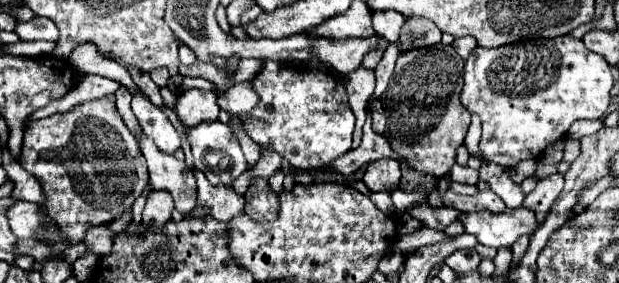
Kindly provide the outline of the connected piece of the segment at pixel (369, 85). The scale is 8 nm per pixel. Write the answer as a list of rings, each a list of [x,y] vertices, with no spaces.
[[[357,69],[351,75],[347,75],[347,95],[349,95],[349,105],[353,109],[353,115],[357,117],[355,131],[351,149],[356,149],[361,143],[361,129],[365,123],[365,103],[369,95],[375,89],[375,75],[373,71],[367,69]]]

